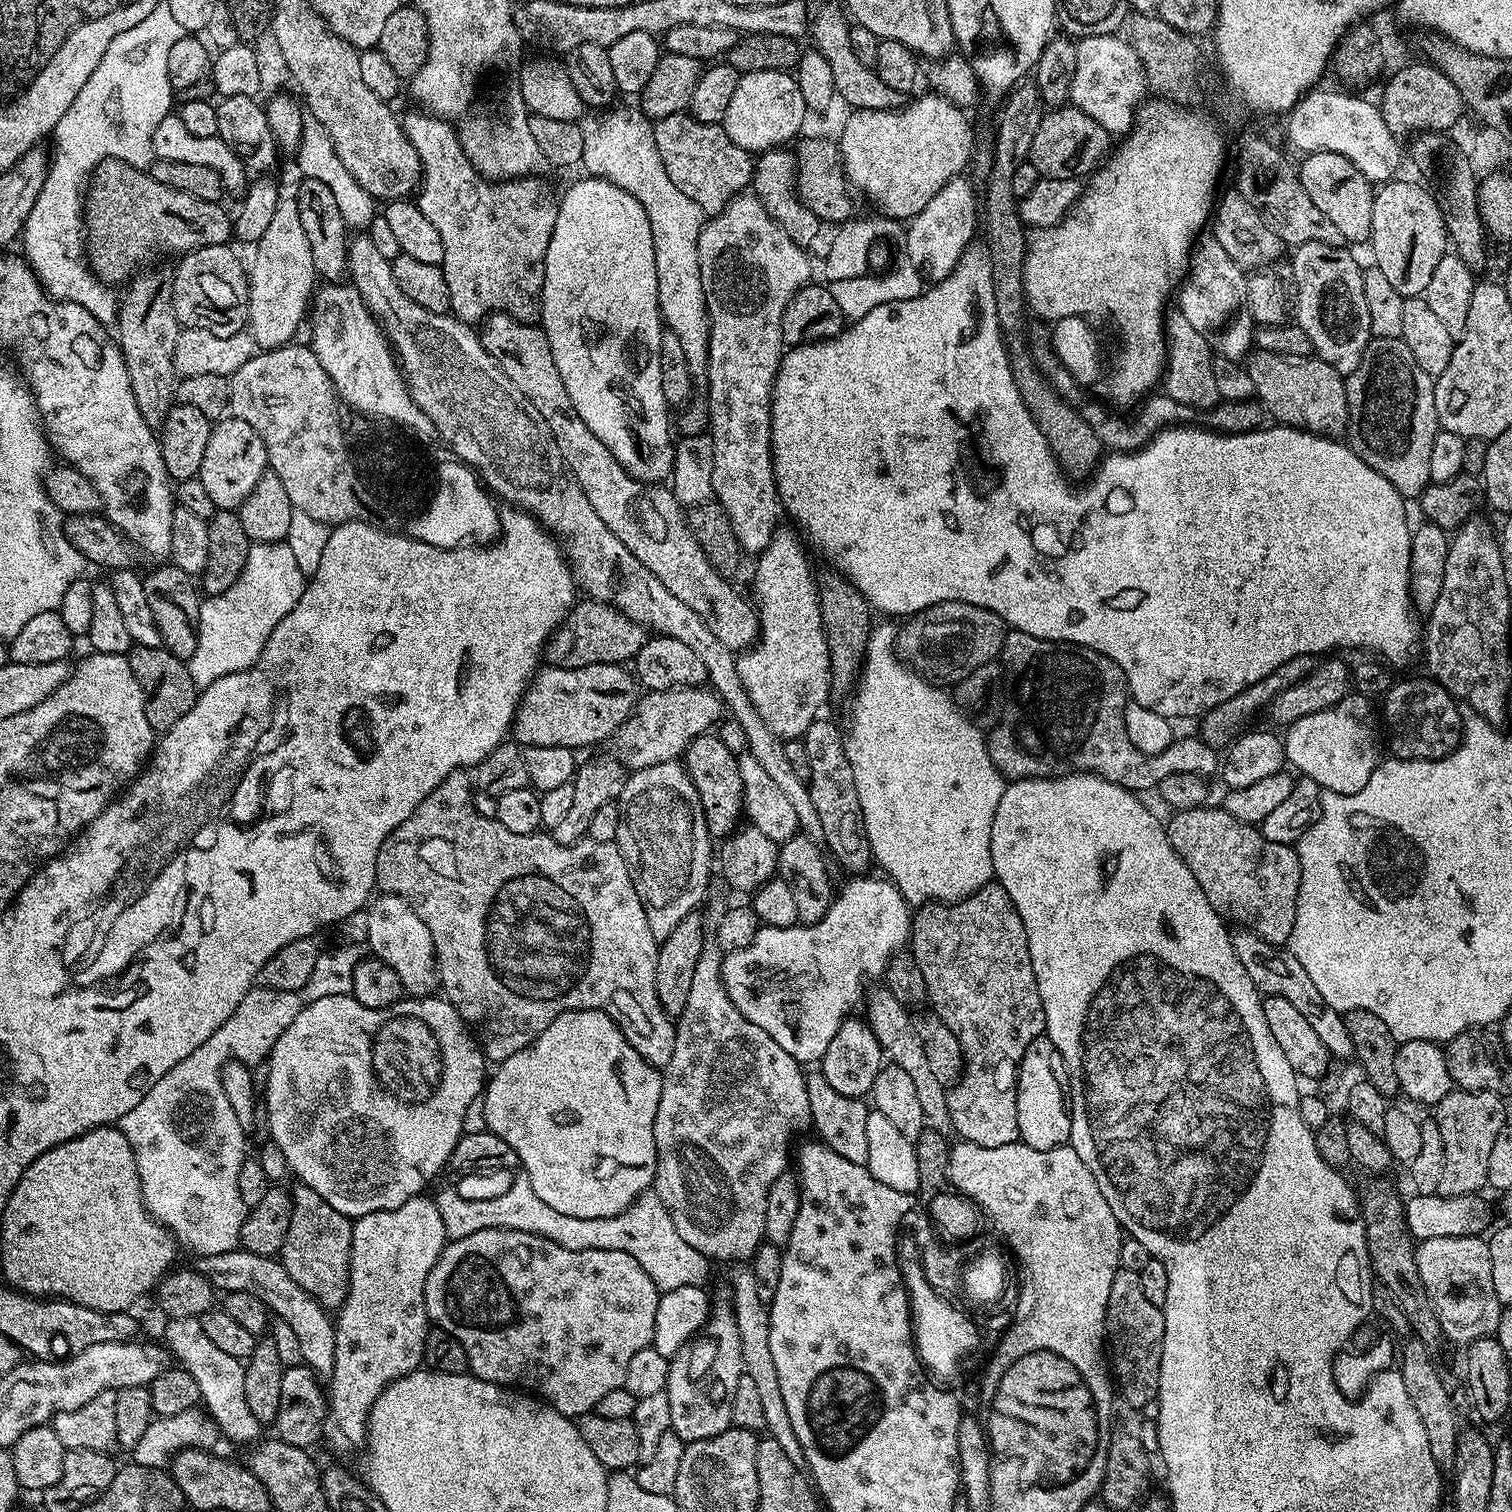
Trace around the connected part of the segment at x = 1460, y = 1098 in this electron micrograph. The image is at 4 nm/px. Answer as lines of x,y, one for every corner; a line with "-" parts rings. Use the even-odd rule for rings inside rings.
1454,1090
1450,1094
1446,1094
1446,1098
1442,1098
1440,1104
1435,1105
1434,1118
1438,1122
1438,1130
1442,1134
1442,1150
1444,1151
1439,1195
1470,1196
1484,1190
1480,1188
1489,1187
1490,1150
1494,1150
1494,1142
1497,1140
1498,1134
1506,1127
1504,1104
1506,1104
1505,1097
1493,1092

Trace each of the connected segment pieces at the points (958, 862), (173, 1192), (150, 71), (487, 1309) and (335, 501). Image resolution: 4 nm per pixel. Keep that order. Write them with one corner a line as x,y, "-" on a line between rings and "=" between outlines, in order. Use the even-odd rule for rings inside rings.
880,623
873,627
872,636
868,640
868,652
864,655
864,666
854,689
856,701
852,704
852,725
846,728
844,749
846,750
846,758
854,770
854,786
858,790
858,802
862,806
864,829
870,842
872,859
878,868
880,864
881,870
879,869
879,871
895,884
909,906
919,906
925,902
955,904
958,900
965,900
967,896
973,896
978,889
985,888
993,879
994,873
990,858
990,830
994,826
994,810
998,810
998,802
1004,793
1006,780
994,766
988,753
985,733
978,727
975,719
965,715
961,705
954,702
949,693
948,697
944,693
947,691
943,687
919,676
901,657
896,655
894,645
897,640
898,632
895,627
891,628
888,624
=
344,942
341,945
341,948
332,948
329,952
328,949
321,951
318,966
314,966
314,974
310,974
310,979
306,981
306,986
302,986
302,990
276,992
273,988
253,986
246,994
246,998
242,998
242,1002
238,1002
238,1010
234,1010
234,1014
230,1014
230,1018
226,1018
226,1022
222,1022
222,1026
218,1026
218,1030
214,1030
214,1034
210,1034
210,1038
206,1038
206,1042
202,1042
202,1046
198,1046
198,1050
194,1050
194,1054
190,1054
190,1058
182,1058
182,1062
178,1062
178,1066
174,1066
166,1074
162,1074
162,1078
158,1078
158,1082
154,1082
154,1086
150,1086
150,1094
146,1094
146,1098
142,1098
142,1102
138,1102
138,1106
134,1106
134,1110
122,1114
118,1127
122,1134
126,1134
126,1142
130,1142
130,1146
134,1150
134,1162
138,1166
138,1178
146,1210
156,1218
158,1223
167,1226
183,1247
185,1244
190,1251
197,1252
197,1257
203,1258
237,1251
242,1222
246,1215
242,1194
238,1194
238,1170
242,1170
242,1162
246,1159
246,1152
244,1152
246,1130
238,1122
233,1107
226,1099
222,1069
233,1058
241,1062
256,1062
267,1057
271,1053
274,1042
284,1033
284,1028
290,1026
290,1022
294,1022
294,1018
298,1018
298,1014
302,1014
302,1010
306,1010
306,1006
310,1006
310,1002
318,1002
318,998
334,998
335,996
347,996
351,993
354,986
354,970
360,965
361,960
365,959
366,948
360,942
=
161,2
130,30
122,30
110,46
106,46
106,54
102,54
102,62
94,69
94,74
86,78
86,86
78,90
78,98
70,102
70,110
62,114
54,133
56,153
50,156
48,173
45,184
38,194
34,208
23,224
22,241
24,240
23,255
36,277
44,285
45,292
58,300
69,300
71,304
82,306
94,314
100,323
112,326
117,323
118,296
112,292
109,285
101,282
91,270
86,259
86,229
82,209
86,195
86,185
92,171
104,160
121,160
130,166
141,170
152,167
156,159
156,151
152,145
154,130
162,118
166,118
174,108
174,89
170,82
170,74
166,74
166,54
178,38
186,35
182,26
178,26
174,14
170,14
167,2
=
491,1228
478,1230
478,1234
470,1234
461,1240
445,1243
438,1262
434,1262
426,1278
424,1309
428,1311
428,1319
435,1327
452,1332
454,1338
462,1342
463,1348
466,1349
468,1372
471,1375
491,1384
531,1390
539,1399
551,1404
554,1410
558,1410
564,1416
579,1418
595,1410
598,1402
605,1394
610,1394
610,1390
624,1387
626,1366
630,1366
630,1358
634,1358
638,1350
649,1347
654,1338
654,1314
658,1314
660,1293
660,1289
654,1286
650,1274
646,1274
646,1270
642,1270
642,1266
638,1266
638,1262
622,1250
566,1250
566,1246
558,1246
558,1242
533,1232
=
293,342
280,348
257,351
238,370
228,377
228,407
231,415
250,422
258,430
258,438
266,446
268,467
282,482
293,509
310,514
318,522
329,526
345,524
364,516
363,500
352,468
348,468
348,456
344,456
344,444
340,444
340,432
336,432
336,416
332,416
332,400
337,396
332,380
322,370
322,362
307,343

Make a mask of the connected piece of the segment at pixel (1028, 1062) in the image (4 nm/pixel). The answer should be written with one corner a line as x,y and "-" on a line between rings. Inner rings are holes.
1042,1035
1026,1050
1016,1083
1016,1109
1020,1140
1034,1150
1065,1147
1072,1139
1072,1105
1068,1067
1054,1042

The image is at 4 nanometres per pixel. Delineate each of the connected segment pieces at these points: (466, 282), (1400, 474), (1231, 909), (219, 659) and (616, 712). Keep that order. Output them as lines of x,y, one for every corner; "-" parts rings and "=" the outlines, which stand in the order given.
423,110
403,113
406,138
418,150
420,183
416,205
426,219
442,234
442,262
446,274
446,290
450,290
450,312
469,326
476,326
494,312
504,312
516,320
532,322
540,315
540,295
544,289
544,263
550,234
558,218
558,192
543,179
543,175
517,176
514,180
494,181
477,172
466,158
449,121
=
1373,338
1366,346
1358,366
1353,372
1347,373
1346,376
1346,402
1348,403
1347,443
1354,450
1354,454
1358,454
1358,458
1362,458
1362,462
1366,462
1366,466
1370,466
1370,470
1378,470
1378,474
1382,474
1382,478
1386,478
1386,482
1390,482
1390,486
1394,486
1394,490
1398,490
1400,495
1405,498
1411,498
1411,496
1412,498
1419,497
1420,493
1428,487
1432,480
1432,475
1430,474
1430,450
1434,450
1434,438
1436,433
1441,431
1438,410
1434,406
1435,389
1435,379
1430,374
1426,374
1426,370
1422,370
1422,366
1418,366
1414,354
1410,354
1410,346
1406,346
1406,342
1402,338
=
1201,806
1185,812
1176,812
1166,827
1170,846
1186,862
1190,874
1194,874
1198,886
1202,886
1202,894
1210,898
1210,906
1225,921
1253,932
1258,938
1277,946
1287,945
1290,934
1294,930
1294,918
1298,906
1298,890
1300,889
1300,859
1295,847
1290,844
1270,842
1261,833
1259,827
1238,822
1223,806
1208,808
=
286,542
279,544
252,544
249,557
242,567
241,576
225,593
201,599
198,614
198,646
194,654
187,660
188,673
196,683
197,689
210,686
210,682
218,682
218,678
226,678
226,674
238,674
246,670
262,654
270,634
294,610
298,598
302,598
306,577
298,570
298,562
=
591,664
581,668
554,668
544,666
533,676
528,689
516,708
510,729
515,743
533,748
534,746
566,746
573,750
588,748
591,744
607,741
636,710
642,695
638,681
627,667
619,664

